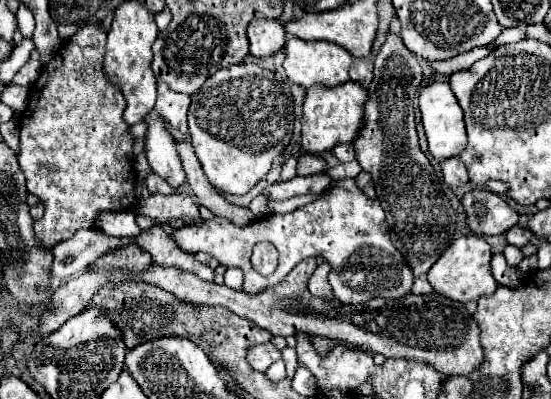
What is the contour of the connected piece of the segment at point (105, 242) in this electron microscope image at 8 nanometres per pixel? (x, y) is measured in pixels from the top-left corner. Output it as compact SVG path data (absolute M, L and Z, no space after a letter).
M85 229L77 231L69 241L63 241L53 247L53 281L65 281L71 279L75 273L83 271L89 263L93 263L99 255L105 255L107 251L133 243L133 237L111 237L103 231Z

